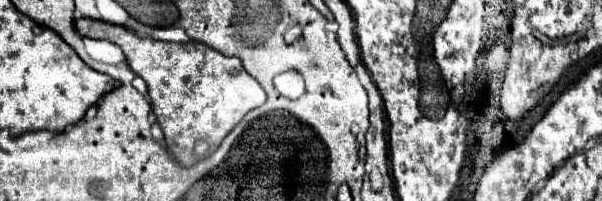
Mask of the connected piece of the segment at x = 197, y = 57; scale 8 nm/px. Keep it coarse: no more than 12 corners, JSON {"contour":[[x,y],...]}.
{"contour":[[75,19],[149,87],[167,149],[209,157],[267,93],[241,59]]}

